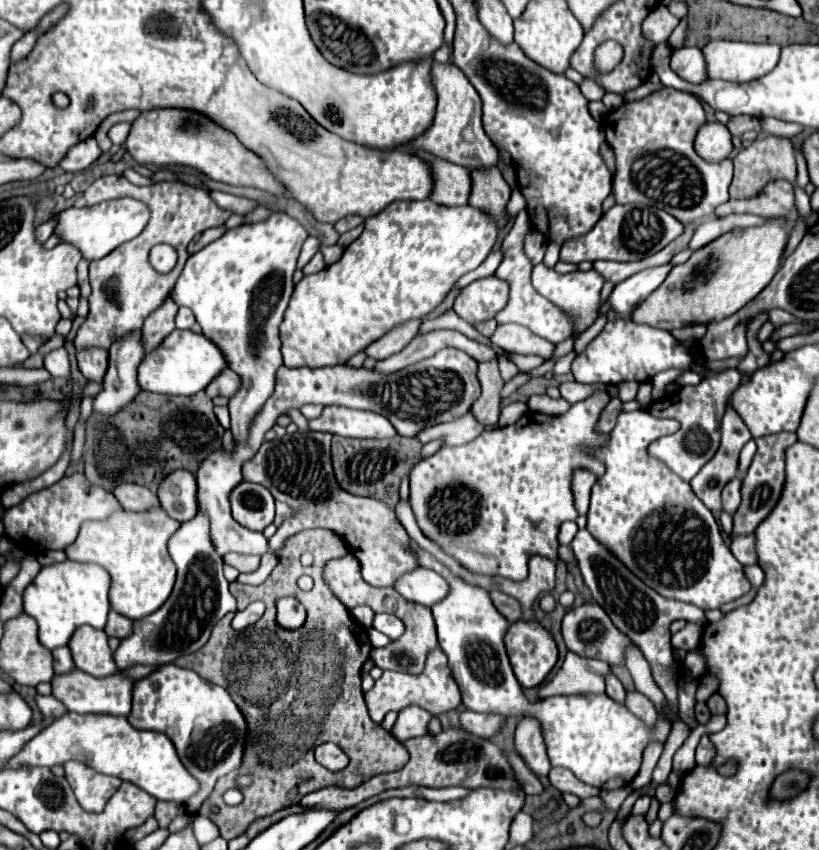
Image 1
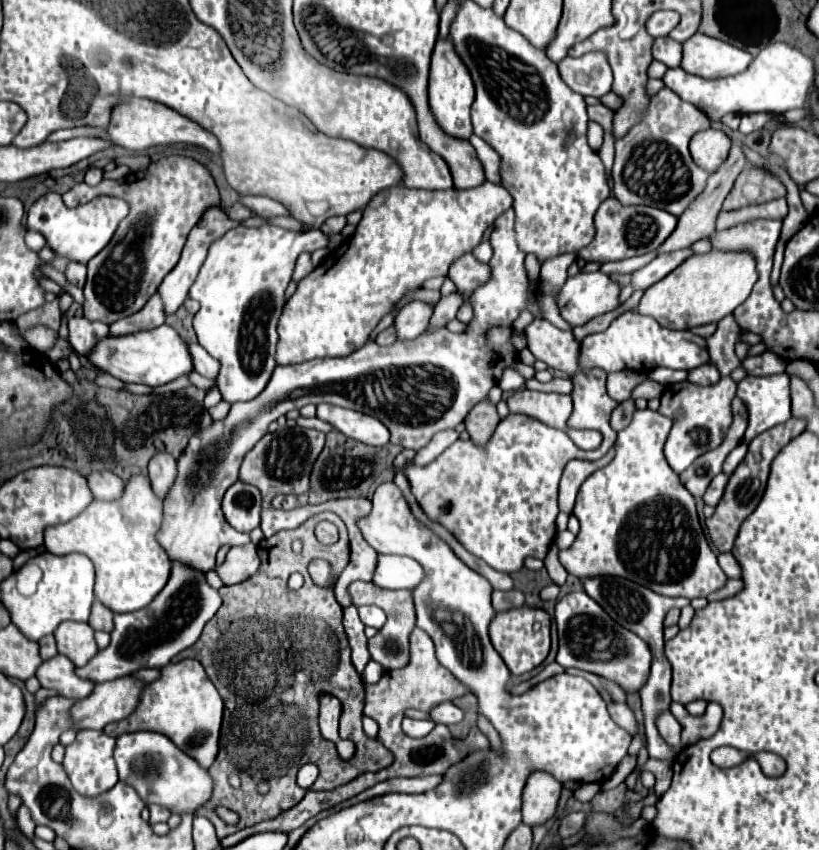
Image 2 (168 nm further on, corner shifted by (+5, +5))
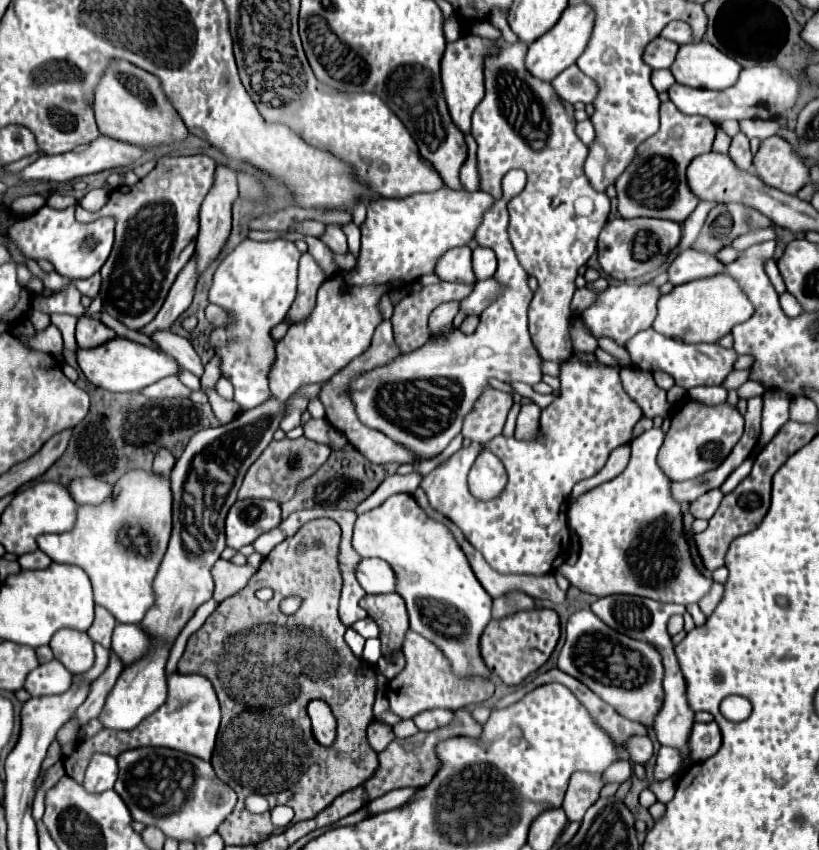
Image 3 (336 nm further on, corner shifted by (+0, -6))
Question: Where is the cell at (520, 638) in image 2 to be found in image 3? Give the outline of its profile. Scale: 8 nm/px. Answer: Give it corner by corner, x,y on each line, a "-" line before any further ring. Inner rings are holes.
528,610
516,612
508,618
490,620
480,636
480,654
484,664
496,674
504,684
520,684
530,672
538,670
552,654
560,638
560,620
554,610

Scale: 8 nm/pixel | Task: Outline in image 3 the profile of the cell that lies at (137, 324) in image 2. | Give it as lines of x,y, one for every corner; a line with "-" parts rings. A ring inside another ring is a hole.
194,254
190,258
188,266
184,266
184,270
180,270
180,274
178,274
176,282
172,284
172,290
170,290
164,306
160,308
158,316
140,332
150,336
156,330
168,330
172,326
172,322
192,304
196,280
198,280
198,274
196,274
196,254

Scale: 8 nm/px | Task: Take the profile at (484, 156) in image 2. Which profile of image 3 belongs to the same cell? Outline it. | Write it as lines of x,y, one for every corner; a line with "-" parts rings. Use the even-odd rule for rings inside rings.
466,134
468,158
460,168
460,182
464,190
478,190
478,170
476,170
476,142
470,134

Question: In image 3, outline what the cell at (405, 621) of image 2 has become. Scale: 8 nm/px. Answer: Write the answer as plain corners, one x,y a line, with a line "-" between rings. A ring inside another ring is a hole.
392,592
392,594
366,594
360,600
360,606
380,628
382,656
376,662
376,668
386,680
392,680
404,668
402,642
404,634
408,632
406,604
396,592

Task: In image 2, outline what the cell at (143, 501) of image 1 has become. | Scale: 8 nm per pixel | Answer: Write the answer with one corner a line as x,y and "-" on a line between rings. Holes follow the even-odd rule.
95,471
87,477
87,481
89,481
89,487
91,487
95,499
115,501
123,495
125,481
111,471

